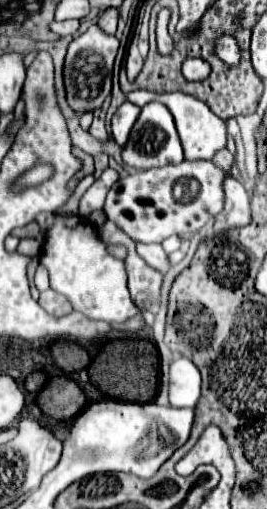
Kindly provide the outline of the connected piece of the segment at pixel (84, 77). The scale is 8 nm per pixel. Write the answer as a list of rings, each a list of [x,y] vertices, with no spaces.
[[[91,25],[83,35],[69,43],[63,65],[63,81],[67,87],[67,103],[75,113],[95,111],[111,95],[111,75],[117,49],[119,49],[117,37],[105,35],[97,25]]]

